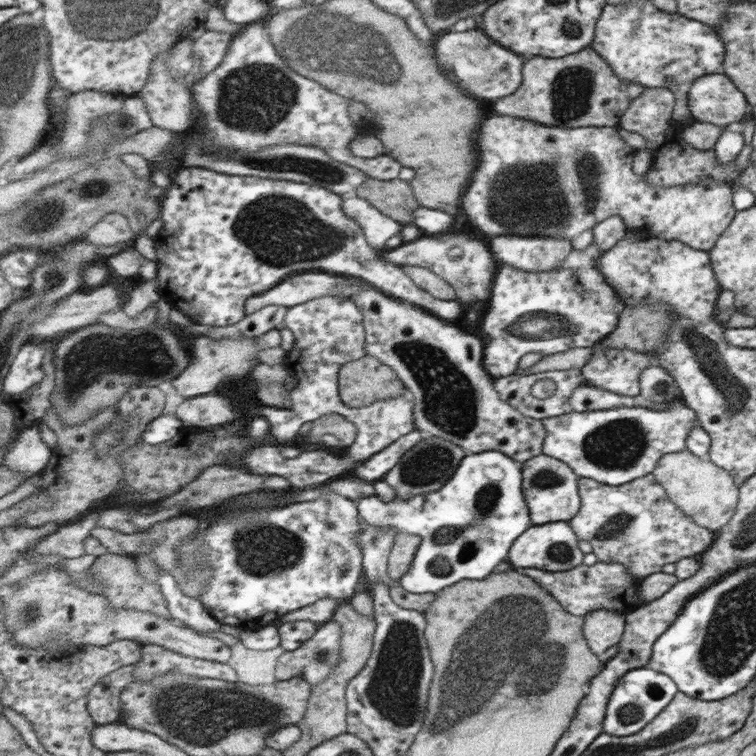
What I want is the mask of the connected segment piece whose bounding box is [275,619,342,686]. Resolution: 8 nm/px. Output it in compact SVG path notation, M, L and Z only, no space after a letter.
M333 619L320 625L308 642L296 651L282 651L277 658L278 681L302 677L311 686L322 682L339 661L342 627Z

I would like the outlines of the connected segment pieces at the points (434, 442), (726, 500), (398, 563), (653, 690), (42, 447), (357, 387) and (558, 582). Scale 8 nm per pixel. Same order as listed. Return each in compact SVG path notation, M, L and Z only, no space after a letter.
M428 434L417 447L401 456L400 462L384 476L384 480L396 489L394 499L408 500L416 495L438 491L456 474L464 455L465 450L460 446Z
M688 449L661 456L652 474L665 487L670 501L691 516L693 521L711 531L720 531L730 523L738 510L740 488L731 473L713 461L696 456Z
M397 534L388 560L389 575L394 582L398 583L401 576L408 572L420 543L421 538L415 534Z
M651 662L635 668L623 676L613 690L608 710L605 712L604 733L616 737L636 734L668 706L678 691L677 683L672 677L652 667Z
M34 423L20 434L20 438L8 449L5 464L13 471L24 473L27 478L41 474L55 462L57 451L52 450L44 440L42 431Z
M366 355L361 359L344 364L339 371L338 395L342 403L350 408L368 406L373 402L403 394L405 385L402 384L392 368L380 363L378 358Z
M597 562L592 566L581 565L567 571L548 572L542 569L515 568L520 573L534 578L542 588L548 589L552 595L565 605L576 616L586 615L608 609L611 611L631 612L636 611L640 602L641 582L634 579L634 574L629 572L624 564L615 562Z

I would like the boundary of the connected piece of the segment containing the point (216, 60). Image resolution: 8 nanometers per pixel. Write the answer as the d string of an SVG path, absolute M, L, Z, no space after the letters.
M207 30L195 42L195 54L201 60L202 74L206 75L212 72L224 58L231 36L228 33L222 33L212 30Z

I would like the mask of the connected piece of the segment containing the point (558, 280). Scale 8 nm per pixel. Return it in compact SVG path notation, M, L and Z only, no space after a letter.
M592 241L583 250L573 249L561 267L546 272L526 272L510 265L502 265L494 283L493 302L479 320L480 332L484 334L484 368L493 379L501 379L517 373L522 356L531 352L558 354L571 348L592 347L606 339L616 327L620 314L625 310L621 297L606 282L602 271L597 268L603 250Z

